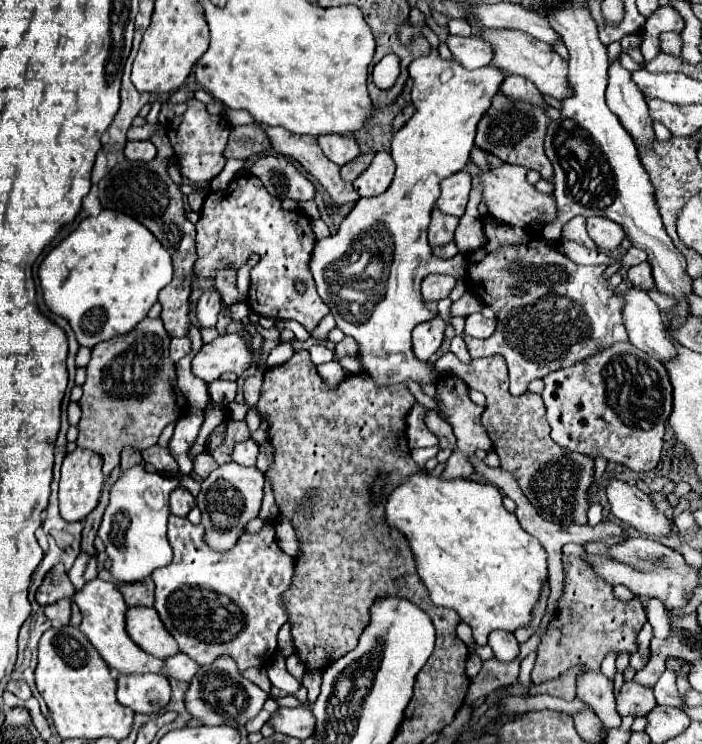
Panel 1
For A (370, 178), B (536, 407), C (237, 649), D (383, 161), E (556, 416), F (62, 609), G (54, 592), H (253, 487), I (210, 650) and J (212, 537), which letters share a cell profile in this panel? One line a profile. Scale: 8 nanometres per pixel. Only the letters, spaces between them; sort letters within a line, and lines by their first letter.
A D
B
C I
E
F
G
H J

